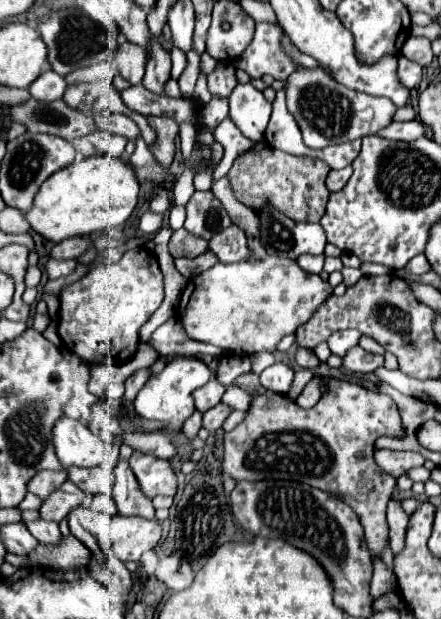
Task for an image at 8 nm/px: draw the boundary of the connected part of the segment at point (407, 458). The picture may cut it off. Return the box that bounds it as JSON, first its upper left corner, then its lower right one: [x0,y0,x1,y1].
[375,450,425,476]

